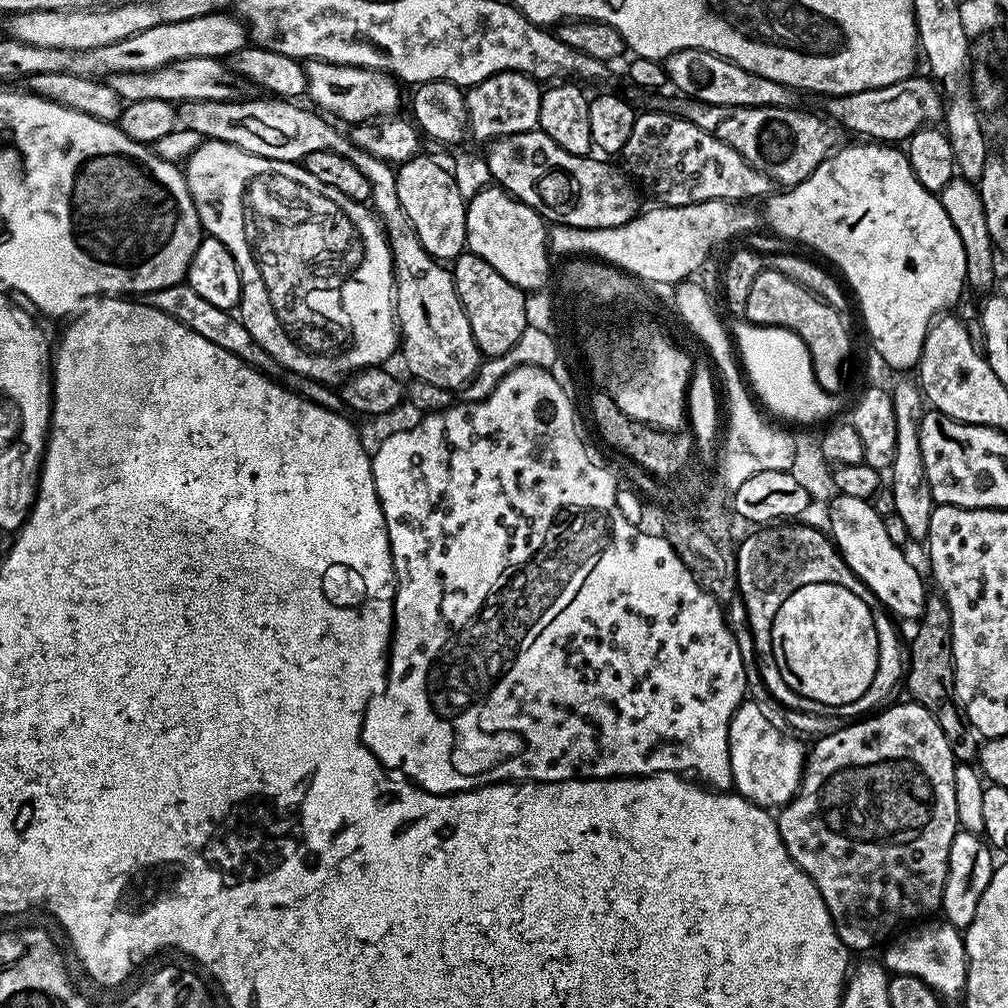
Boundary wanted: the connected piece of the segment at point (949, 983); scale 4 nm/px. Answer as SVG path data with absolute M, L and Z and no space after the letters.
M928 918L905 927L887 945L889 948L884 952L882 963L889 973L897 976L917 976L940 998L956 995L959 997L963 993L964 983L968 981L968 959L964 949L964 937L961 929L955 928L947 920L932 919L936 918Z

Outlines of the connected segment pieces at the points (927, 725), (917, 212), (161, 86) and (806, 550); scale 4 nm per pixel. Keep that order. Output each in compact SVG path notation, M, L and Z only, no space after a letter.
M915 702L907 703L896 704L893 708L885 707L867 718L845 723L845 728L840 728L837 732L822 737L807 753L804 776L800 780L800 788L796 792L796 797L779 809L776 816L780 841L786 846L789 858L818 886L828 907L830 918L836 927L838 938L842 938L842 942L853 953L864 952L867 948L874 947L879 940L887 941L901 926L919 921L940 908L948 873L950 846L958 831L956 791L954 790L954 770L958 761L952 753L953 744L946 738L946 734L942 734L942 726L938 726L938 722L934 722L934 714L930 714L930 710L926 710L921 704Z
M879 142L852 143L856 144L846 145L847 143L845 143L843 146L837 147L836 151L827 156L818 166L818 170L814 170L814 174L810 174L810 178L806 178L802 183L795 185L794 190L780 190L769 195L766 200L768 205L762 208L763 219L768 224L772 223L772 228L778 235L785 236L786 239L793 240L796 244L805 244L806 247L813 248L816 252L821 252L848 279L848 284L852 287L857 302L860 303L860 312L864 315L864 328L868 331L873 346L876 347L873 348L875 355L881 356L889 369L915 369L920 363L920 355L928 327L941 314L955 309L952 307L955 306L960 295L966 292L966 251L963 250L962 239L958 236L954 224L950 222L949 215L943 209L939 195L926 190L922 186L922 182L918 182L918 178L914 178L914 170L910 166L908 157L899 147Z
M182 58L152 72L120 72L111 77L110 83L125 102L158 98L177 106L186 102L242 100L250 92L250 85L240 79L224 60L214 58Z
M782 522L765 525L752 530L736 548L738 596L745 621L752 619L752 608L743 608L748 600L780 600L777 610L791 594L802 586L832 584L842 586L866 602L869 608L877 605L875 594L865 586L846 561L841 558L831 539L821 530L800 524L802 522Z

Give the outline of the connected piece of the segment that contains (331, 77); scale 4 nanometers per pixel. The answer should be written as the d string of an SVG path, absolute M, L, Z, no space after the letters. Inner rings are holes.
M309 60L304 64L304 73L308 79L307 99L312 99L311 103L329 117L337 121L345 120L348 126L387 118L397 111L396 107L400 104L401 85L386 72L351 68L345 64L328 64L324 60Z

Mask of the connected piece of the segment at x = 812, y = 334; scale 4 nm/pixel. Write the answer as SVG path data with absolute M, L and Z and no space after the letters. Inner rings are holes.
M767 270L754 278L742 316L749 324L761 324L764 328L785 328L798 334L812 359L817 382L827 392L841 391L844 363L848 360L852 340L848 337L848 328L842 318L844 316L826 301L817 297L810 289L802 287L797 280L791 280L786 274Z

